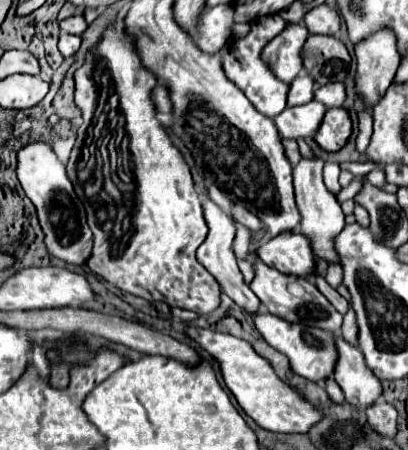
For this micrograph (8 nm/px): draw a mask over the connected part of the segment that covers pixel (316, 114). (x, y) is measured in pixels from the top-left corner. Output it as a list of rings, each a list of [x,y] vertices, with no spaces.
[[[317,100],[303,106],[287,106],[279,116],[275,116],[281,138],[297,140],[299,136],[315,136],[325,112],[327,106]]]

